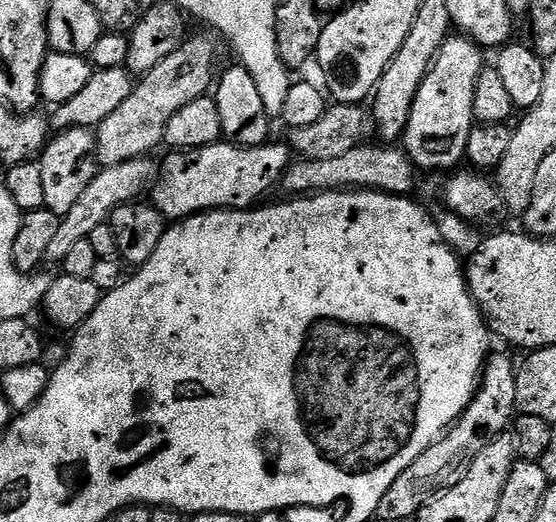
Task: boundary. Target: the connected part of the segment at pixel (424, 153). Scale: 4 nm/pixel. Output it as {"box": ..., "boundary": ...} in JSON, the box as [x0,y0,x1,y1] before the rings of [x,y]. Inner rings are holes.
{"box":[403,36,483,172],"boundary":[[[449,36],[439,48],[437,58],[415,93],[410,118],[404,130],[403,149],[414,167],[421,172],[424,170],[453,172],[466,161],[467,140],[475,125],[473,105],[475,88],[483,69],[481,63],[483,50],[470,38],[456,37]]]}

